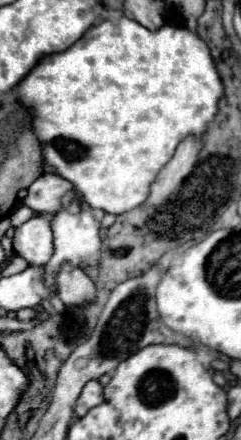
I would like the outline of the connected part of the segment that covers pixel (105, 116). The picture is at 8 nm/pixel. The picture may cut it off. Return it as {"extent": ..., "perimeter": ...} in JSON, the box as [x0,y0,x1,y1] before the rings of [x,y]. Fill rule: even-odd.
{"extent":[17,16,225,216],"perimeter":[[[121,16],[115,22],[103,20],[101,24],[93,26],[69,50],[43,58],[19,82],[17,92],[19,92],[19,100],[33,110],[33,130],[39,136],[39,140],[45,142],[45,162],[55,166],[59,176],[69,180],[83,194],[85,202],[91,208],[101,208],[101,210],[117,216],[117,214],[135,210],[137,206],[141,206],[147,200],[149,188],[151,188],[153,180],[157,180],[157,172],[161,172],[161,168],[173,158],[177,144],[181,140],[185,140],[185,136],[197,136],[197,140],[201,140],[205,136],[205,132],[209,130],[209,124],[213,122],[213,116],[217,116],[217,100],[221,100],[221,92],[225,92],[225,88],[221,88],[221,76],[217,76],[217,66],[209,52],[209,46],[195,32],[191,32],[189,28],[171,26],[171,24],[165,24],[159,30],[147,30],[139,22],[135,22],[127,16]]]}

